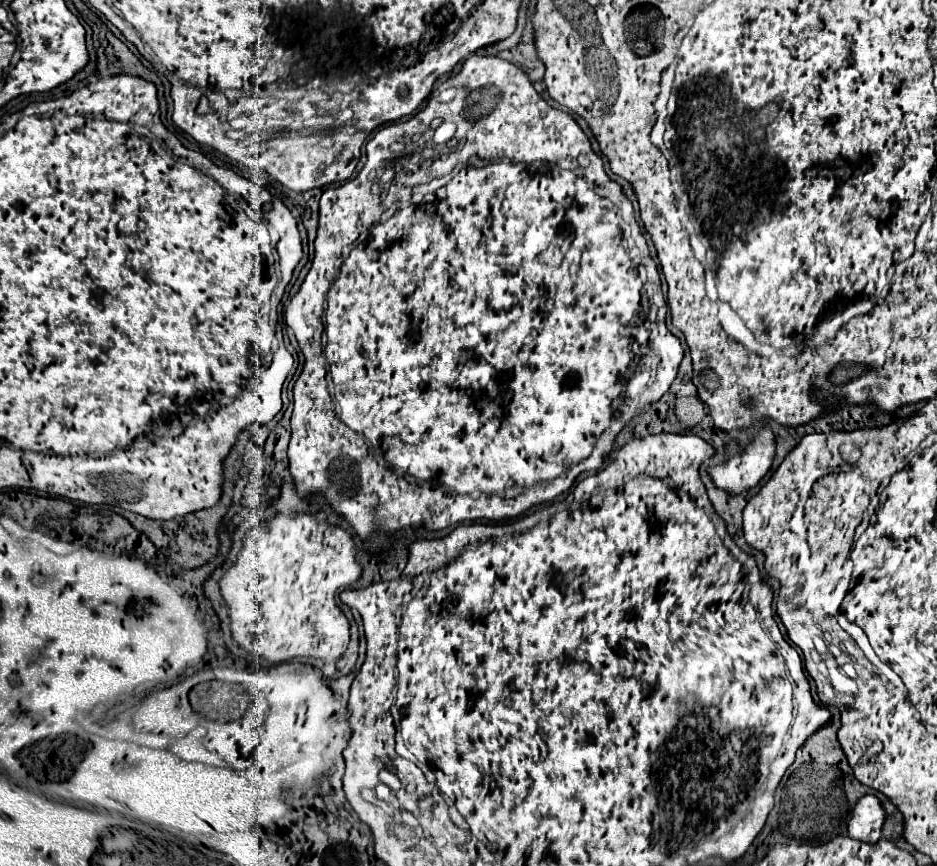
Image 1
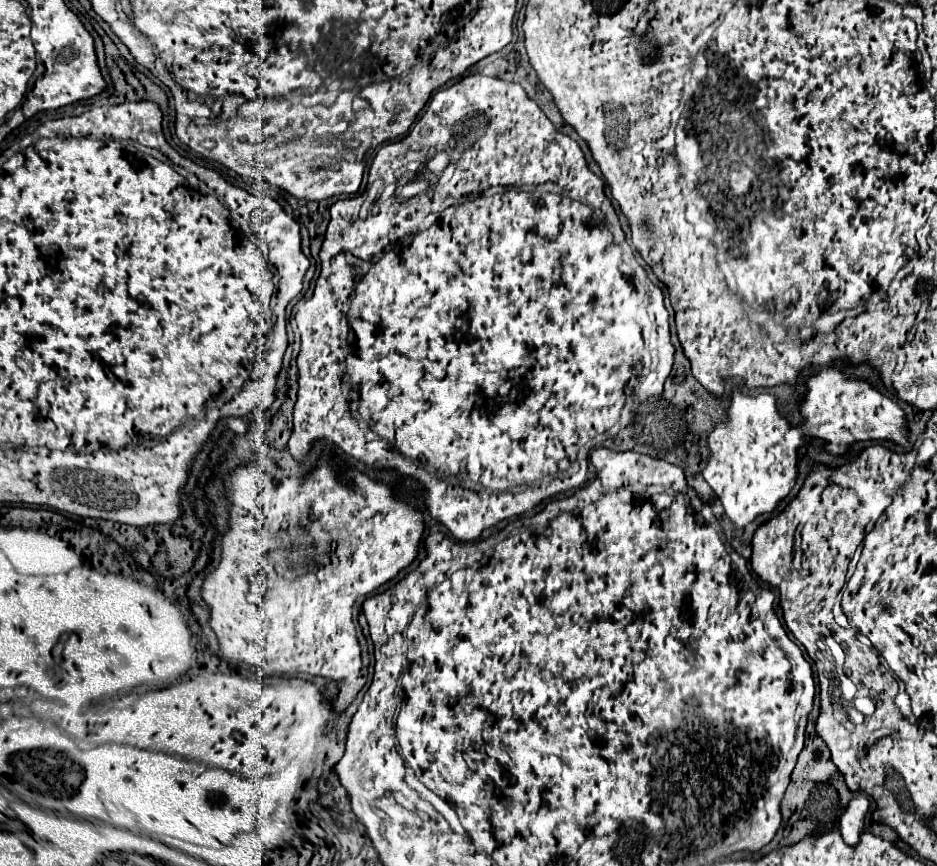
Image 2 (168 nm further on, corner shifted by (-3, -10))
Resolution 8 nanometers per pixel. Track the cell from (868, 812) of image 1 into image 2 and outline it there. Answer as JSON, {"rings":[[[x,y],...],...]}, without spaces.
{"rings":[[[866,796],[854,798],[848,804],[846,812],[840,818],[840,832],[846,844],[856,846],[860,842],[860,834],[864,832],[864,818],[868,814],[868,808],[870,808],[870,802]]]}

